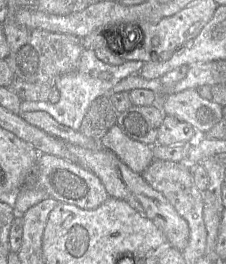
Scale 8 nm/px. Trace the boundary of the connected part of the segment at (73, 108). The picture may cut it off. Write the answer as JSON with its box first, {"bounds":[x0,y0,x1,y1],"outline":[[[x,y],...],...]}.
{"bounds":[20,49,144,131],"outline":[[[87,49],[82,52],[79,65],[76,70],[59,76],[55,81],[55,87],[59,90],[60,99],[57,103],[49,101],[21,100],[20,111],[44,111],[51,115],[58,123],[79,131],[82,120],[91,103],[100,96],[109,92],[118,82],[124,78],[138,74],[144,66],[143,61],[124,61],[123,64],[114,66],[102,62],[96,57],[95,50]]]}

